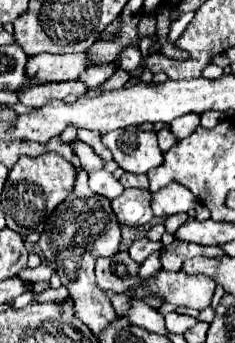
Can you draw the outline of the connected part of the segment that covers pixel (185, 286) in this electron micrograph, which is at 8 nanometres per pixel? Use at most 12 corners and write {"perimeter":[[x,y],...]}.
{"perimeter":[[158,272],[148,292],[170,304],[204,310],[214,280]]}

